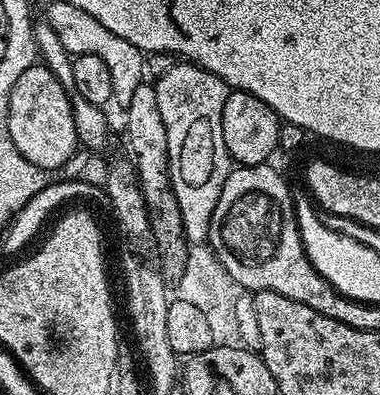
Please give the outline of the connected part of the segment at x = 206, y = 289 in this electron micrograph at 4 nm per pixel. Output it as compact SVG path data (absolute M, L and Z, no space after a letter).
M194 244L187 248L184 271L177 278L176 285L178 285L177 300L195 304L204 315L214 345L254 352L261 348L253 292L237 283L236 279L224 270L209 244Z

